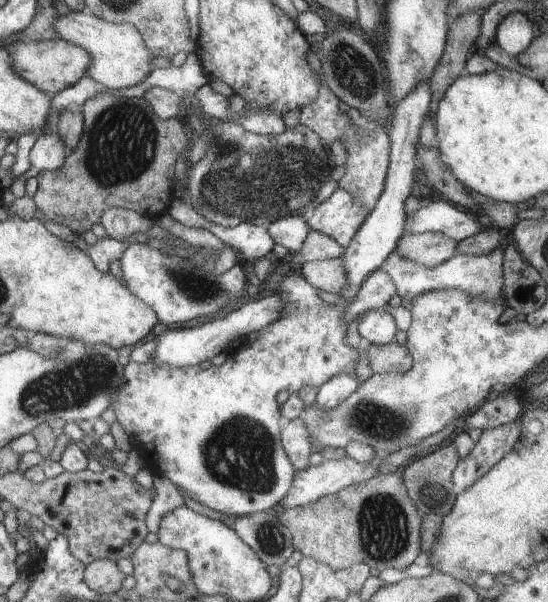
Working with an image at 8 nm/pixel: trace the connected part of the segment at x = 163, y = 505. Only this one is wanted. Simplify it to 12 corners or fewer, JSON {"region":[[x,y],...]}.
{"region":[[155,474],[157,496],[147,522],[158,534],[161,517],[185,506],[181,492],[168,478]]}

